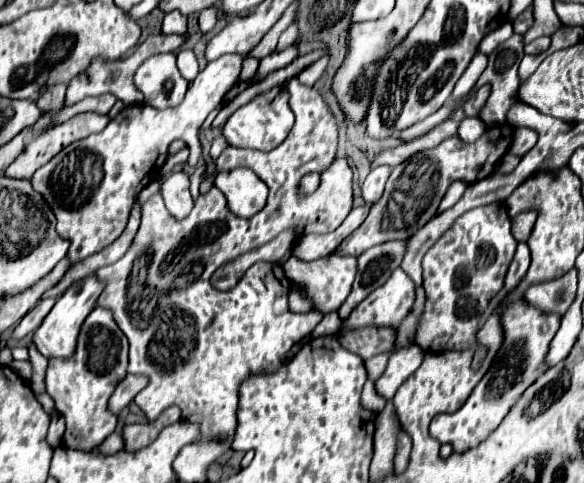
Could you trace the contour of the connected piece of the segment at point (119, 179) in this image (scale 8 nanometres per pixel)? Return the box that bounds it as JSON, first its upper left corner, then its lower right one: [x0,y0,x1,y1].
[34,54,242,264]

